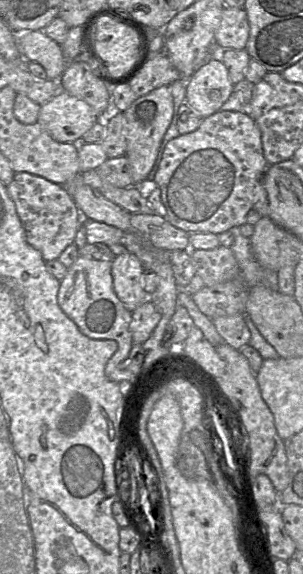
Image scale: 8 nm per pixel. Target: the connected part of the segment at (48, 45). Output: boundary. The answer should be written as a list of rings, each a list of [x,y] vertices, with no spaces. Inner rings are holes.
[[[42,30],[16,34],[21,56],[27,61],[34,61],[43,66],[48,79],[58,80],[68,61],[64,57],[61,45]]]

